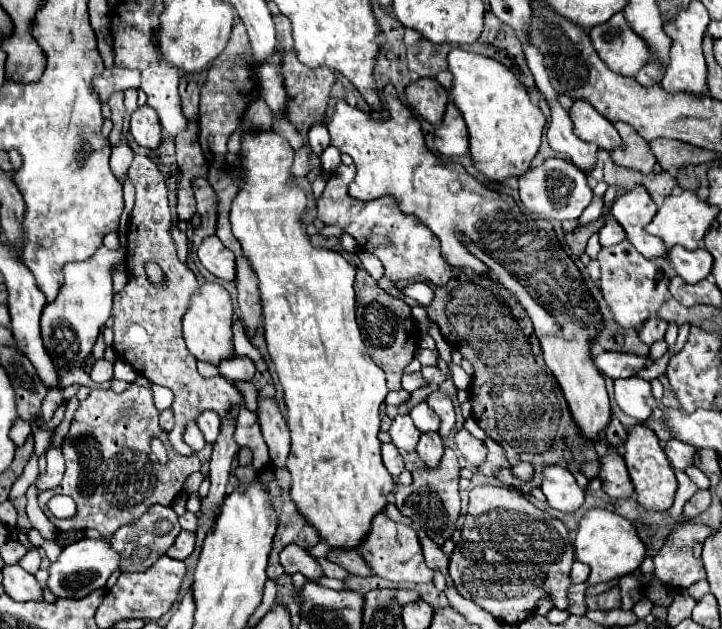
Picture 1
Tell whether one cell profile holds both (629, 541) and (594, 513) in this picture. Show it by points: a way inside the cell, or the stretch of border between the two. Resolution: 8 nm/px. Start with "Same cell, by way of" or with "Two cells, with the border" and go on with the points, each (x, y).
Same cell, by way of (614, 526)

